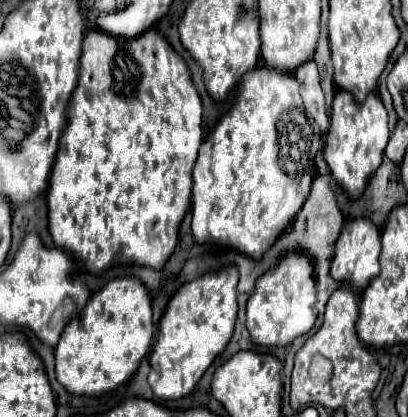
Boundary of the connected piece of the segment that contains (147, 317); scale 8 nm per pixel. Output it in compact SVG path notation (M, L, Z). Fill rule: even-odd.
M136 276L110 280L92 294L84 310L72 318L56 344L56 378L70 394L100 396L122 382L136 370L140 360L150 352L154 340L152 300L148 288Z

